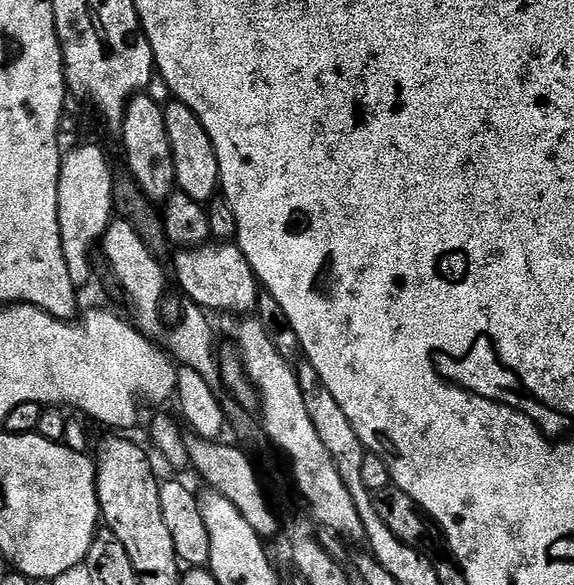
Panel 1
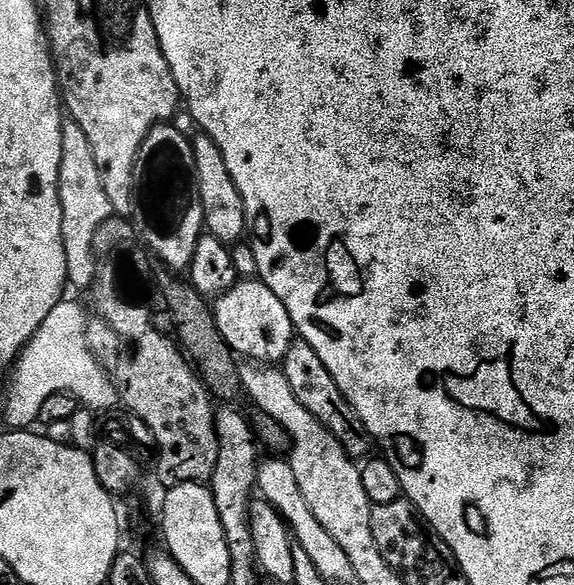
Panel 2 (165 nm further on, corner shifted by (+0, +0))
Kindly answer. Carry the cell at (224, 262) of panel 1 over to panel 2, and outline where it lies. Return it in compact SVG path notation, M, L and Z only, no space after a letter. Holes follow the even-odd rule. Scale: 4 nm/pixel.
M240 278L230 290L215 297L216 325L237 357L261 366L276 366L283 361L294 339L294 325L282 298L259 278Z

